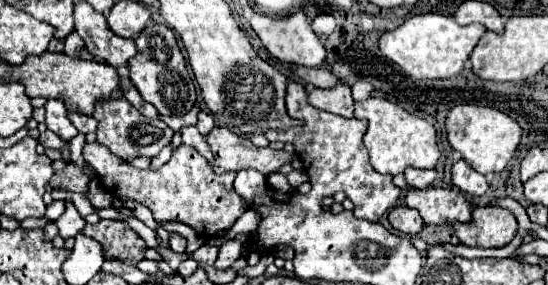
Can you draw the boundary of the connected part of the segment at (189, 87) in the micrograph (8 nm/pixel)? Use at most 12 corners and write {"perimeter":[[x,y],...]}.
{"perimeter":[[171,28],[135,38],[131,82],[161,116],[187,114],[195,82]]}

